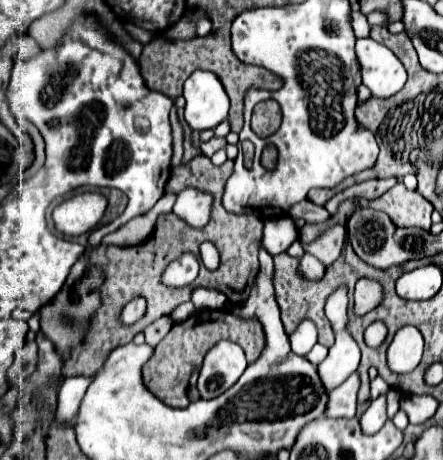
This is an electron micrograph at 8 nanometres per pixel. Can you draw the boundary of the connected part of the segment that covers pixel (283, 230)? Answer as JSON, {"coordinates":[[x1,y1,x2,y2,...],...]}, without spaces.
{"coordinates":[[272,218,264,222,264,238,262,246,270,256,276,256,280,252,286,252,288,246,298,238,296,226,292,224,290,218]]}

